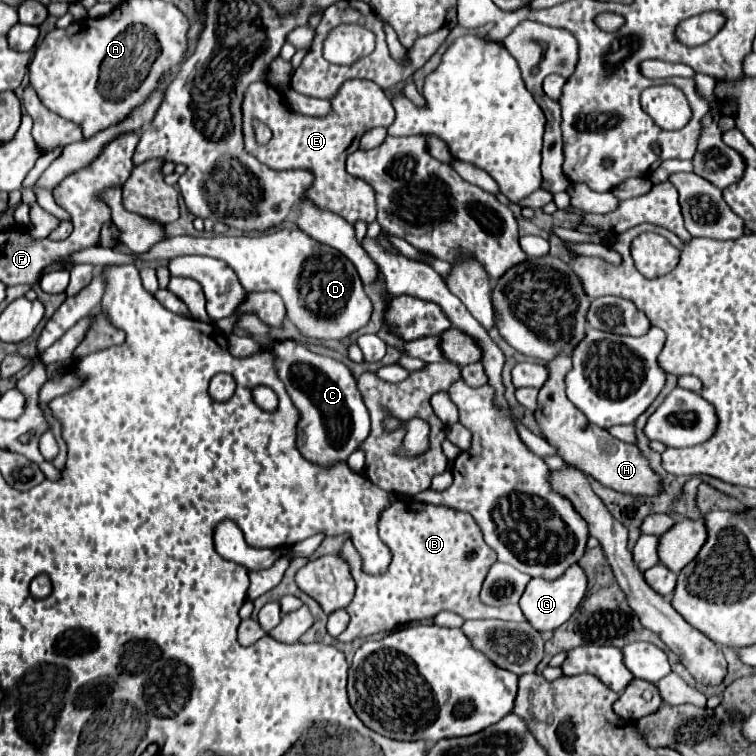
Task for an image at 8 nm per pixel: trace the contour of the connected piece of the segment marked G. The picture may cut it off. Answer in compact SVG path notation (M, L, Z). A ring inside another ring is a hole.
M571 565L559 579L547 581L547 579L531 579L523 597L521 597L521 609L527 617L527 621L537 629L537 631L555 631L561 627L571 615L577 611L579 603L583 601L587 591L587 577L581 565Z

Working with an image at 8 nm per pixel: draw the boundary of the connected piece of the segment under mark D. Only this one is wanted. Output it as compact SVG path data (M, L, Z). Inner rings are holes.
M279 229L269 235L257 237L175 237L175 255L209 255L225 261L239 277L247 291L275 291L283 297L287 307L287 319L297 325L303 335L317 339L341 339L343 327L359 327L359 321L369 321L371 301L363 291L361 279L351 261L339 251L311 239L299 229Z

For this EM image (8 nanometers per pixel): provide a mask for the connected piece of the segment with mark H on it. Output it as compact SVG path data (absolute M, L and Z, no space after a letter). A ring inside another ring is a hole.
M559 355L557 359L547 363L549 379L539 391L539 407L535 411L535 421L543 439L557 451L557 455L571 467L587 473L603 487L611 487L621 493L639 495L639 497L653 497L659 495L663 489L663 479L655 473L643 453L631 445L615 439L609 431L595 427L587 421L587 417L567 399L565 395L565 375L571 371L571 359Z

